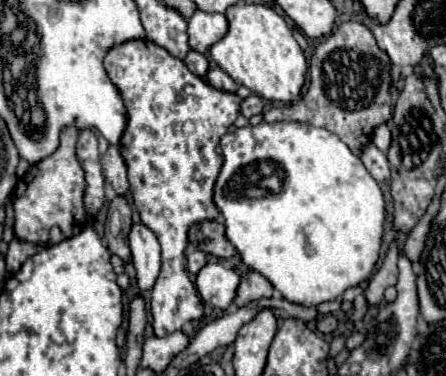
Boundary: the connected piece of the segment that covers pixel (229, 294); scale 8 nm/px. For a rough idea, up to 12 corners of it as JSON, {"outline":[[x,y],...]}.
{"outline":[[217,261],[197,273],[203,301],[223,311],[233,303],[239,275]]}

